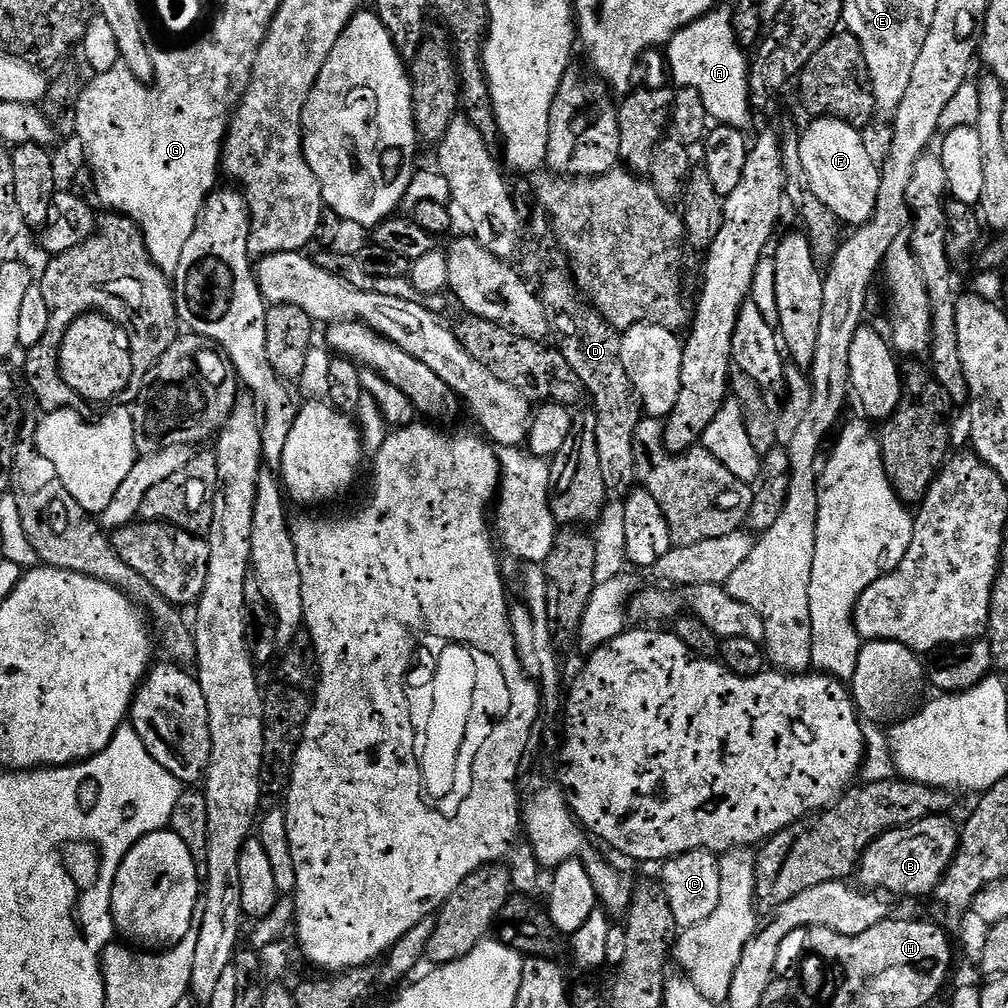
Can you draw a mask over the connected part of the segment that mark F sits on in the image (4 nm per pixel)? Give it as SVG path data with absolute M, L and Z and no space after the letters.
M822 116L811 121L808 129L800 132L800 149L802 162L806 166L806 175L814 185L814 194L822 198L822 202L835 214L841 225L859 226L865 224L874 214L874 206L878 202L878 186L881 169L872 161L868 148L864 145L861 129L850 126L846 122L836 120L833 116Z

